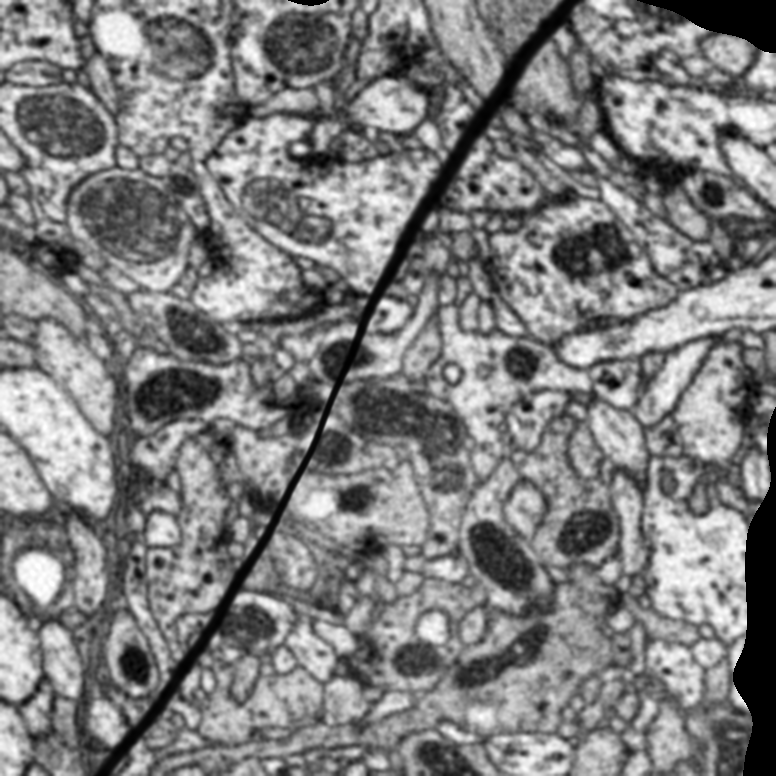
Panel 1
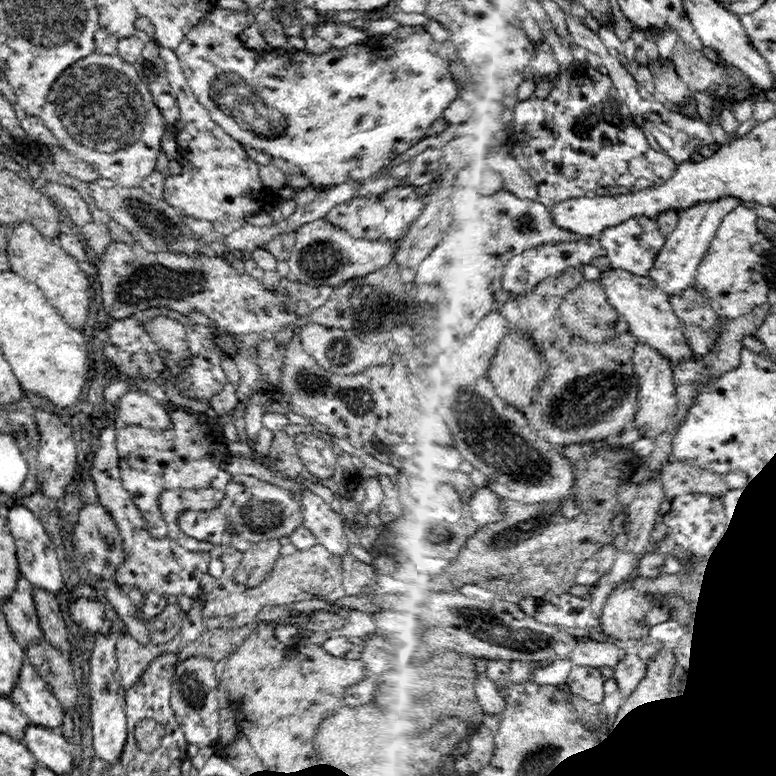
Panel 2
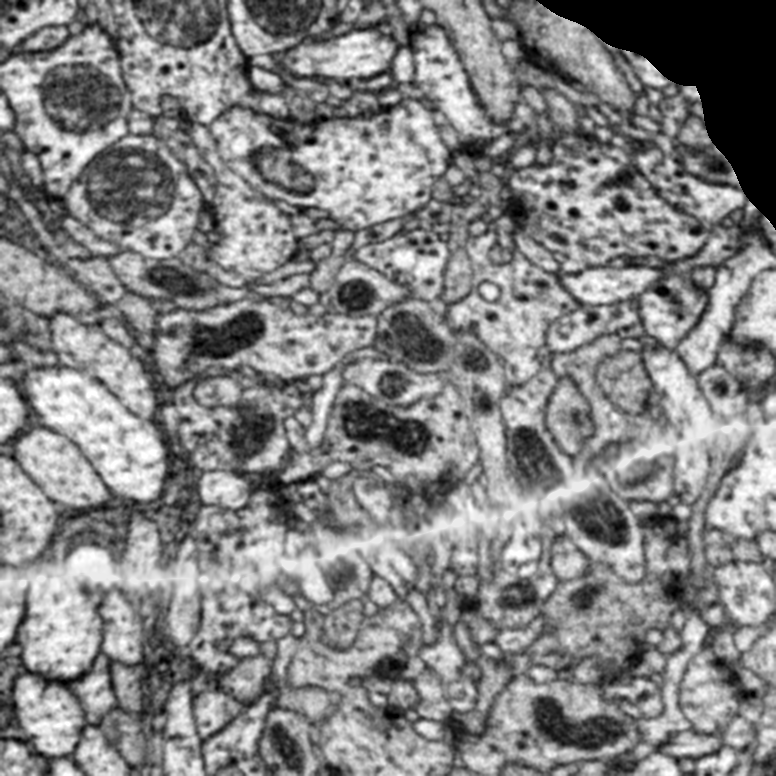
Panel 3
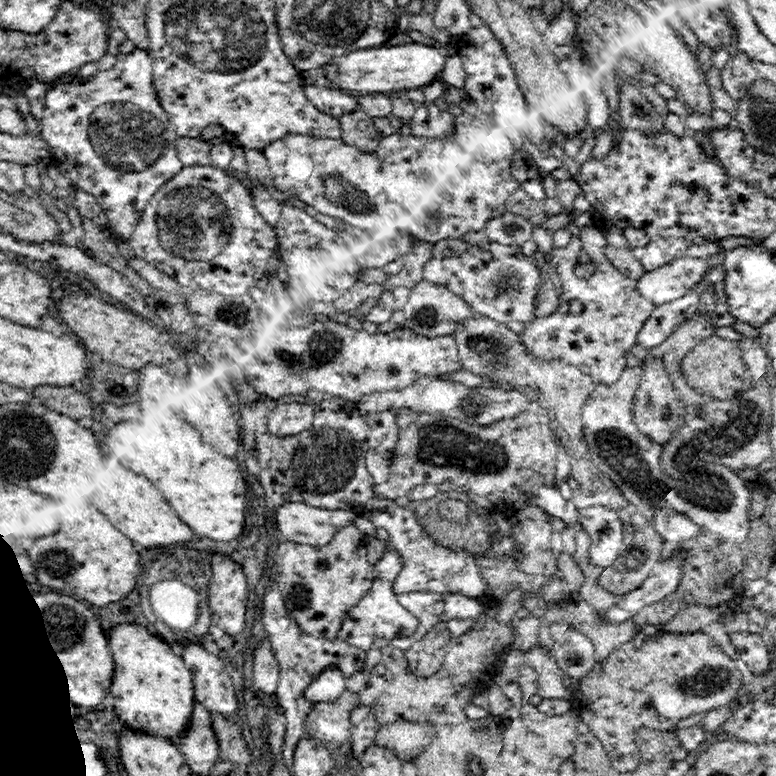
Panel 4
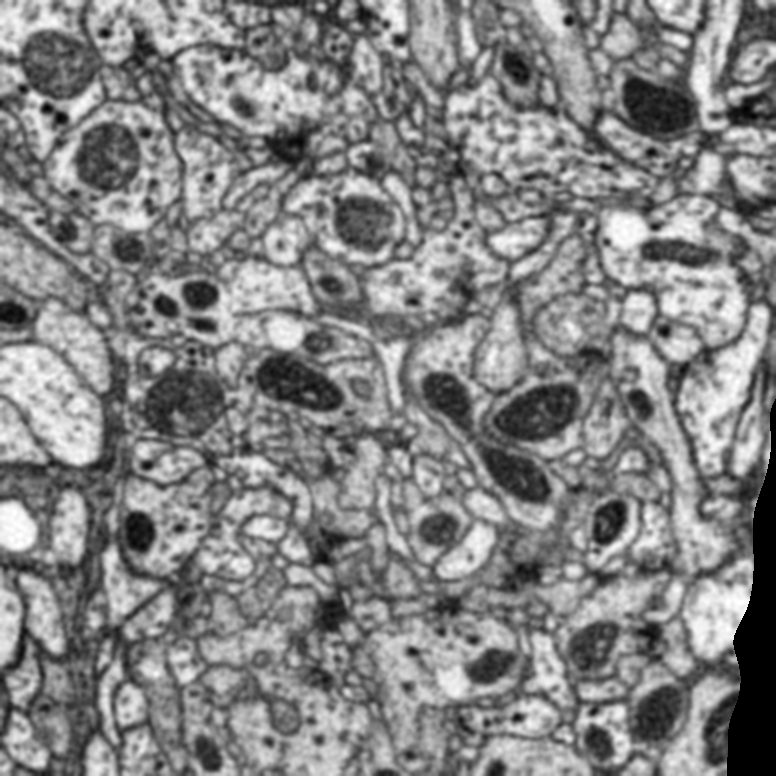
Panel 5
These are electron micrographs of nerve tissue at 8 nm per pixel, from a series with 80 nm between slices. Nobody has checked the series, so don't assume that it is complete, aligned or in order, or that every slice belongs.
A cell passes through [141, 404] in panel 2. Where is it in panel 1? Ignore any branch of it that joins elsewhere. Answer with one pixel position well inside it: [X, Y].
[162, 530]

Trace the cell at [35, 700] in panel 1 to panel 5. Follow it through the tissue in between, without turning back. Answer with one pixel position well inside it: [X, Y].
[24, 683]

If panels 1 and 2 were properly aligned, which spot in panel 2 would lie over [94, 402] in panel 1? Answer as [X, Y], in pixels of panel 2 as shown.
[62, 292]

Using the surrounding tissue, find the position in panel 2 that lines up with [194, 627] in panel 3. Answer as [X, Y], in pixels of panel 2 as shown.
[108, 565]

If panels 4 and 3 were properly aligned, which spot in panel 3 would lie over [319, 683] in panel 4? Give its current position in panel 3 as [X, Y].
[234, 639]

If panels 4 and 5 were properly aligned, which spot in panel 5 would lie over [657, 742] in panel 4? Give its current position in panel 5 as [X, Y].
[436, 720]

